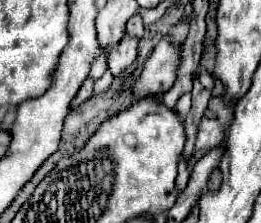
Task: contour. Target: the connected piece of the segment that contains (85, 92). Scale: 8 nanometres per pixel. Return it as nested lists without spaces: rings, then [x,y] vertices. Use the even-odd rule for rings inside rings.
[[[88,77],[88,79],[82,83],[80,91],[76,93],[76,97],[74,97],[74,101],[72,101],[72,107],[78,107],[78,105],[82,105],[86,99],[90,99],[92,89],[94,89],[94,81],[90,81],[90,77]]]

